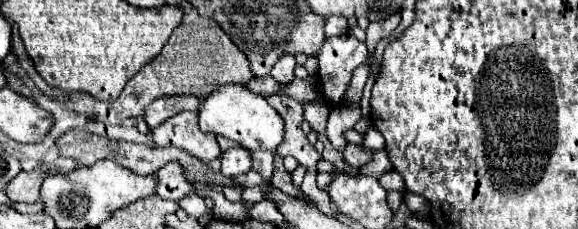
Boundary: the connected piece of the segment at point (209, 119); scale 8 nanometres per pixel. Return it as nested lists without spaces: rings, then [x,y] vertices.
[[[224,85],[216,89],[212,95],[208,95],[200,107],[200,129],[214,135],[224,135],[244,149],[264,149],[264,151],[276,151],[280,143],[284,141],[284,119],[278,115],[274,107],[268,105],[268,101],[262,95],[252,93],[244,85]]]

